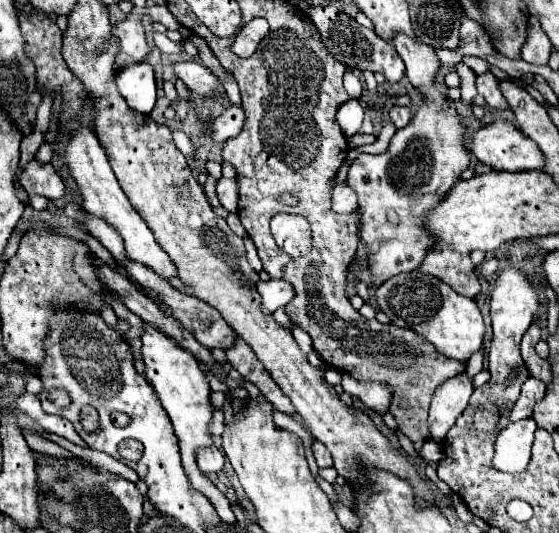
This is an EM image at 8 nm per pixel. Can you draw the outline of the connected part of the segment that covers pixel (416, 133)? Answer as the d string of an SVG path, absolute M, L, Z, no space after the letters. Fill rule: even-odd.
M398 35L392 45L406 63L406 77L426 103L418 107L408 127L394 133L386 153L362 153L352 161L348 171L348 183L358 193L360 239L368 251L366 263L376 285L402 271L414 271L422 263L434 243L434 237L424 229L426 211L446 195L470 163L470 153L464 145L464 123L452 101L440 95L432 85L440 67L434 49L420 41L404 39L404 35Z

